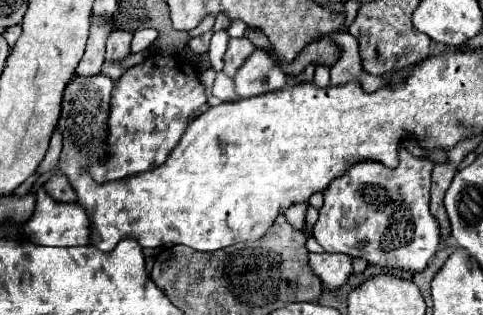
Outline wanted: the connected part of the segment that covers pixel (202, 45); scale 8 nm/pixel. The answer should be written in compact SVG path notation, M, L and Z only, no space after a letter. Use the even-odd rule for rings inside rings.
M211 31L209 33L205 33L198 37L193 37L191 41L188 43L188 47L191 49L195 55L203 55L203 53L207 53L207 49L209 49L209 41L211 41Z

